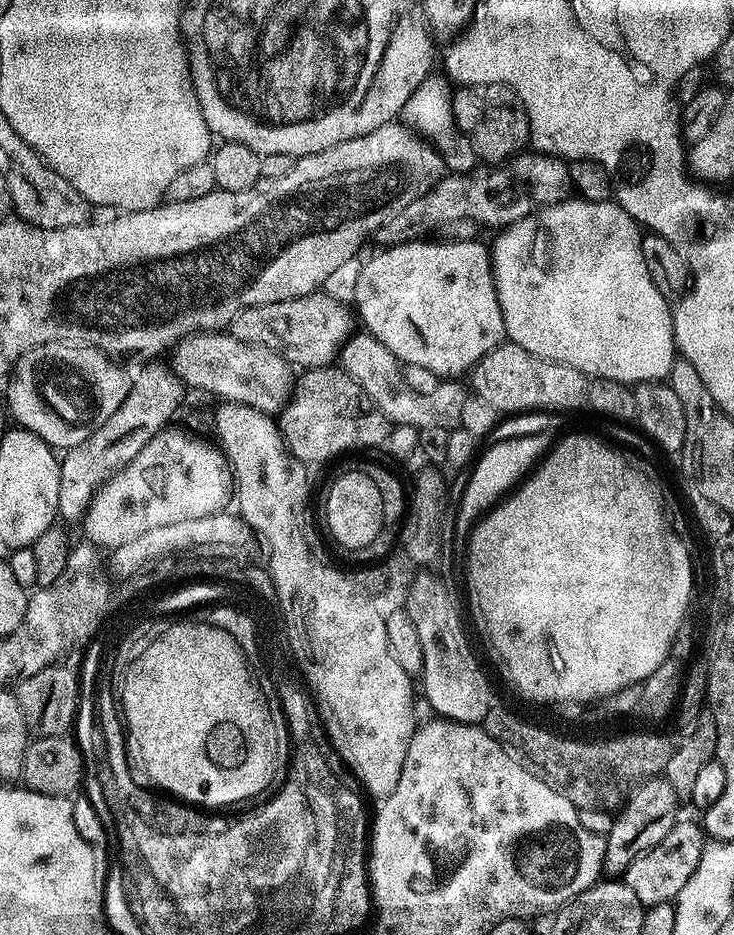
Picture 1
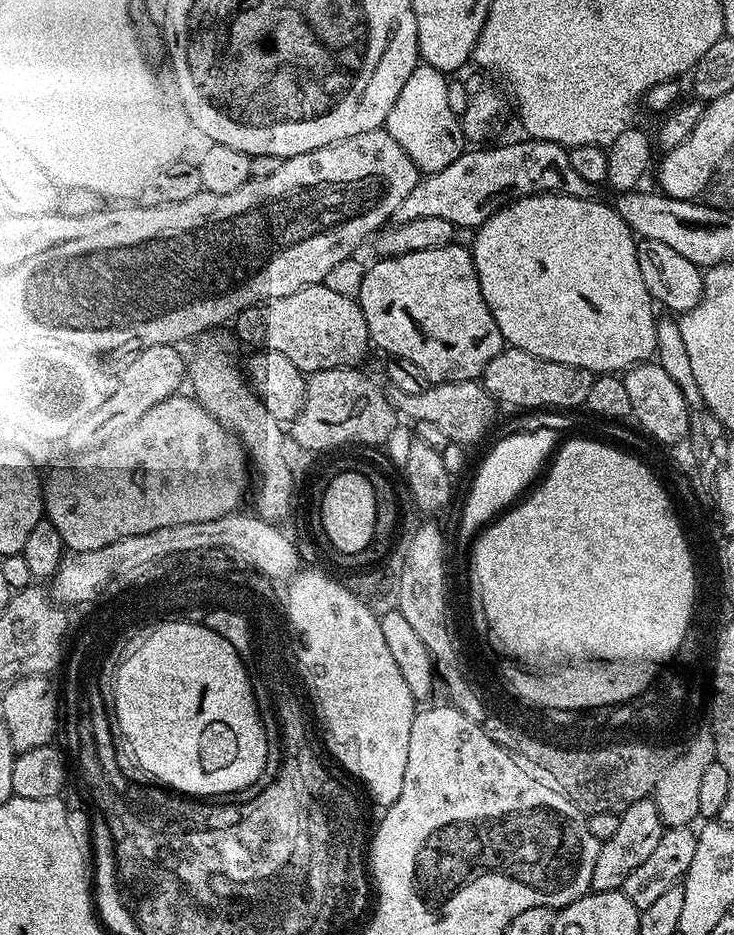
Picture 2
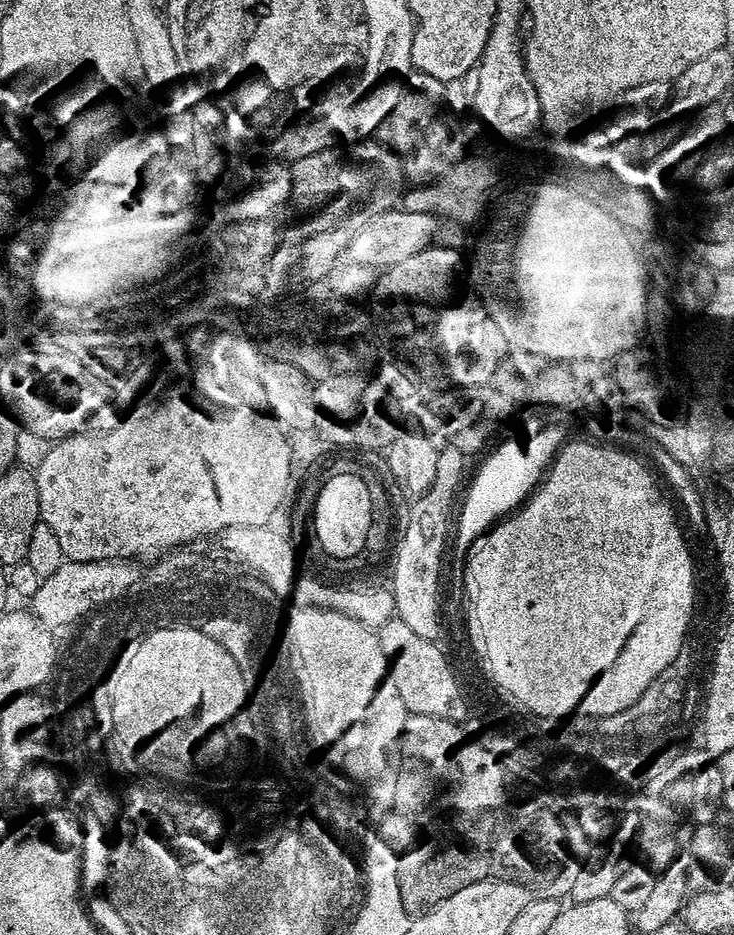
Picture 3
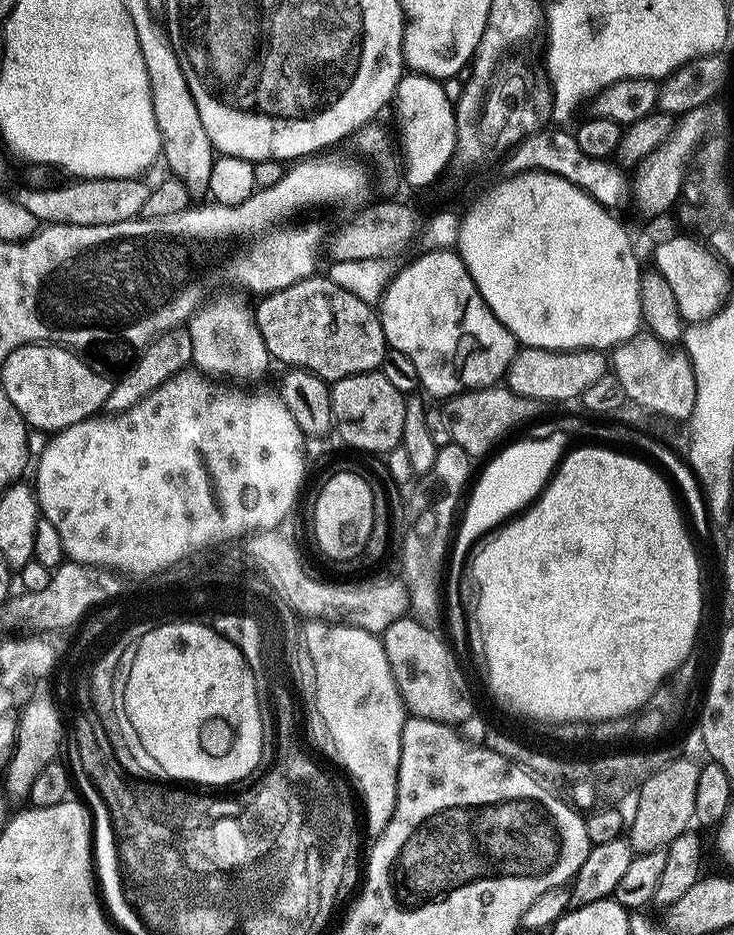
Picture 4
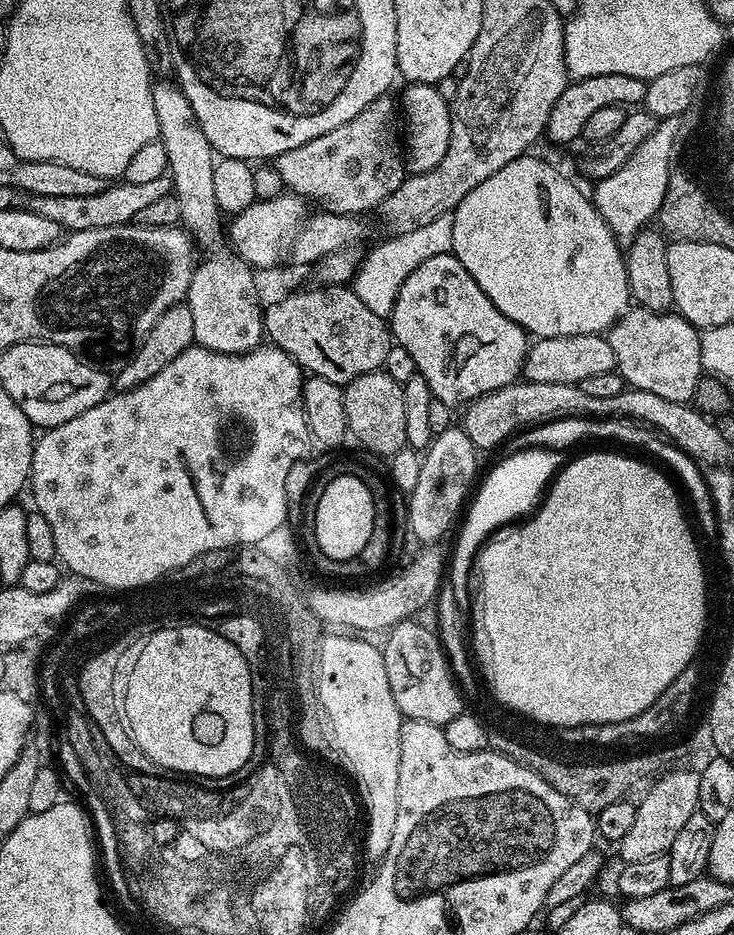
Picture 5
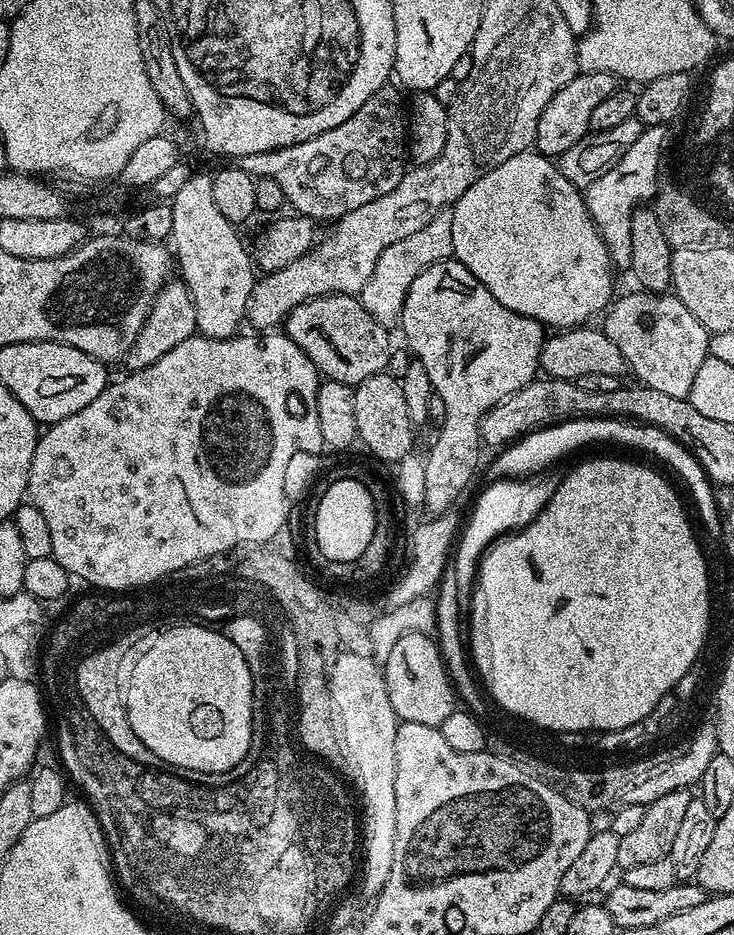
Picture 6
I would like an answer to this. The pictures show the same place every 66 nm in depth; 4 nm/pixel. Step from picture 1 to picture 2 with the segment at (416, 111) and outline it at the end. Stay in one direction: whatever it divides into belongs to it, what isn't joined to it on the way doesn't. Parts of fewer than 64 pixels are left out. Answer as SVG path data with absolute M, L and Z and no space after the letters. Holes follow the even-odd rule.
M423 62L417 64L416 72L410 76L402 94L397 98L386 121L386 131L420 167L421 173L441 172L450 162L454 162L466 150L466 137L461 128L461 117L452 109L452 96L448 93L449 77L434 66Z

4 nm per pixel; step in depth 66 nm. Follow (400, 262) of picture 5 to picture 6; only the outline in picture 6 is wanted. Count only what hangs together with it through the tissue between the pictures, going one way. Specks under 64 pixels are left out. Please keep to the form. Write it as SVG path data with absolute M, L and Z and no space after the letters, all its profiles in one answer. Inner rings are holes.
M445 210L437 214L430 223L422 226L422 230L402 238L402 242L394 242L394 246L386 246L378 257L378 266L374 266L374 274L370 274L370 282L362 286L358 299L366 306L366 314L374 318L383 328L391 329L399 325L402 306L406 302L406 294L410 290L414 278L422 274L439 260L447 260L452 256L454 246L454 230L452 229L451 211Z

